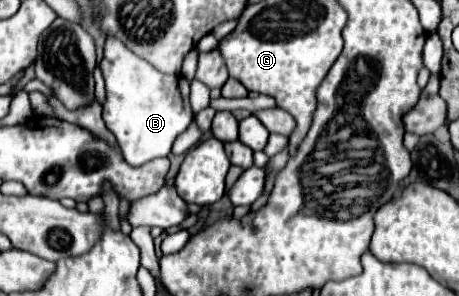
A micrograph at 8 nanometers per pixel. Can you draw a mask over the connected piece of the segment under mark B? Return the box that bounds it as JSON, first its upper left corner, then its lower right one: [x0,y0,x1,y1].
[100,37,192,167]

